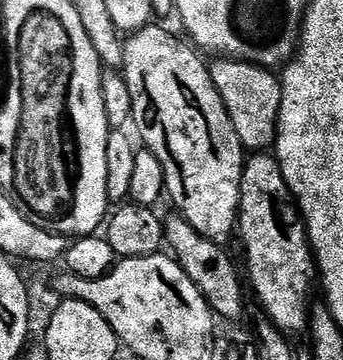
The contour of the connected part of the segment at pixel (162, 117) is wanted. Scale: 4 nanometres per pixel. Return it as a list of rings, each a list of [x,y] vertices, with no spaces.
[[[153,22],[132,33],[124,41],[123,75],[133,99],[132,119],[135,124],[137,120],[137,128],[145,139],[144,147],[154,152],[163,166],[167,196],[168,199],[173,199],[173,204],[177,207],[174,209],[184,216],[195,230],[199,230],[199,234],[225,246],[232,236],[234,239],[239,228],[241,179],[247,149],[242,146],[239,134],[235,134],[235,126],[227,114],[227,106],[223,106],[219,90],[215,90],[209,64],[201,61],[202,53],[192,43],[182,40],[172,36],[167,29],[160,28],[157,22]]]

